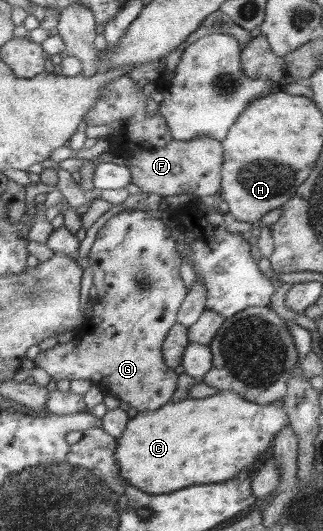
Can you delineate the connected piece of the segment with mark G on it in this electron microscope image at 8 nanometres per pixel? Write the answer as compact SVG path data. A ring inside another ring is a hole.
M139 209L124 210L109 218L96 235L84 267L90 267L97 296L93 298L93 315L77 327L73 339L53 348L42 347L35 366L43 368L53 380L91 380L103 395L127 402L139 413L149 413L171 400L178 385L178 374L164 364L163 340L173 324L188 289L179 274L181 256L177 242L171 237L172 226L166 219L157 219Z

